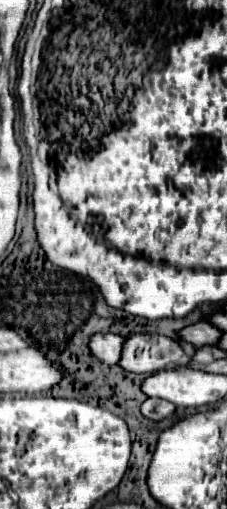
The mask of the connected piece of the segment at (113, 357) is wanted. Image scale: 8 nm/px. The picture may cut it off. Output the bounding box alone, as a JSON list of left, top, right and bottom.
[90,334,126,364]

